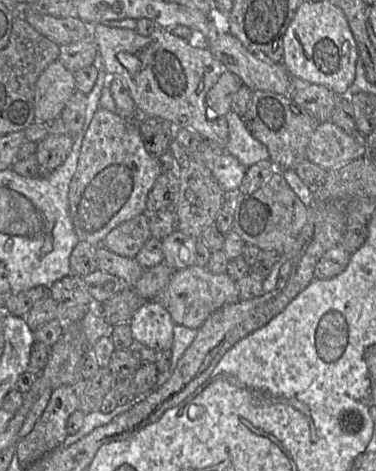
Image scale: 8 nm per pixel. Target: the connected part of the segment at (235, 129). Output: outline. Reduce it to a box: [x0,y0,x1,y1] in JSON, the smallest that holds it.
[225,110,269,168]

